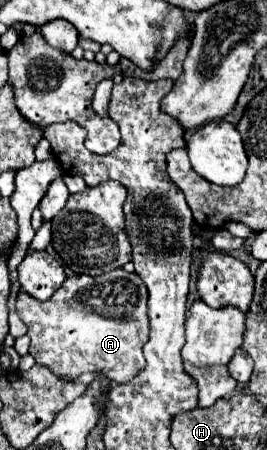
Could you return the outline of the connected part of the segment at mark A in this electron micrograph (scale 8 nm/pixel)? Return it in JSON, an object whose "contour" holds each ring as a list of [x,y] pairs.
{"contour":[[[124,268],[112,270],[102,276],[88,276],[88,274],[78,274],[72,278],[66,278],[62,288],[52,294],[50,300],[40,302],[28,292],[20,290],[16,298],[16,312],[20,320],[28,326],[28,338],[32,340],[30,344],[30,354],[36,360],[36,364],[50,368],[56,376],[68,376],[76,378],[82,372],[106,372],[106,376],[116,382],[124,384],[132,380],[140,368],[144,368],[144,356],[142,356],[142,346],[148,340],[148,288],[142,282],[142,278],[136,272],[126,272]]]}

